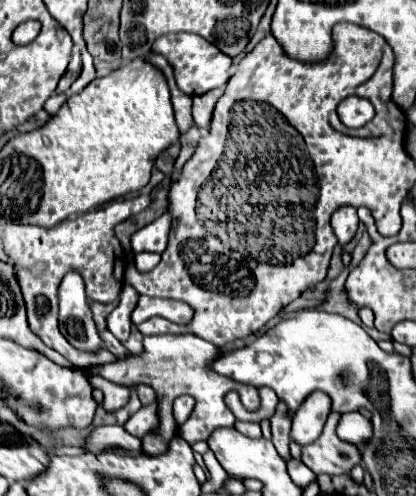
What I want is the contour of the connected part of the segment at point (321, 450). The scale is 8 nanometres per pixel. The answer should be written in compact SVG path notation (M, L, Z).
M332 412L326 420L324 432L318 438L318 446L302 448L302 462L314 474L344 474L350 472L360 462L360 450L356 446L348 446L336 438L336 422L340 414Z

